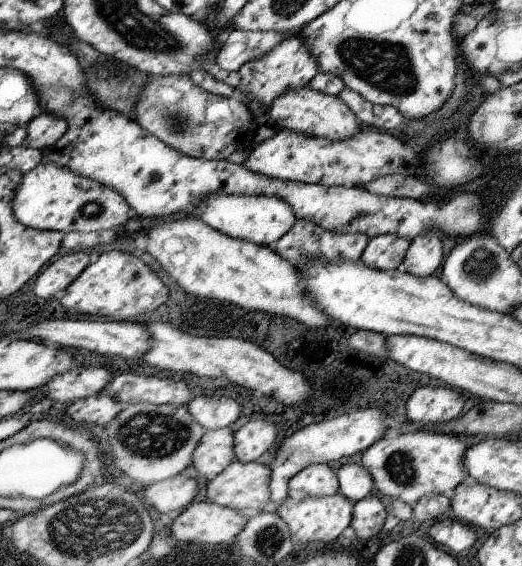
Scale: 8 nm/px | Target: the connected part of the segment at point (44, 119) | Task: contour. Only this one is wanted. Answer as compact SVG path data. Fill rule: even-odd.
M41 111L37 113L35 119L27 123L27 135L23 139L23 147L45 151L53 147L65 135L65 131L67 131L65 119Z

